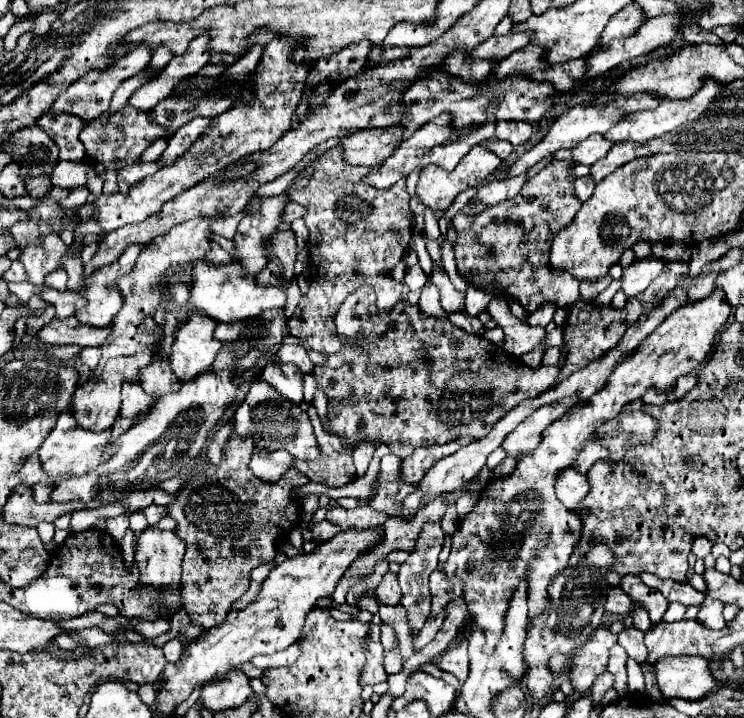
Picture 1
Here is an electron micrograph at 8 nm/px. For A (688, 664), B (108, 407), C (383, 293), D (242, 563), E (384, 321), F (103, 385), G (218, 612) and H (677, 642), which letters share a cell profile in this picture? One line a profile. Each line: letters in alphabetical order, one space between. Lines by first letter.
A
B F
C
D G
E
H

